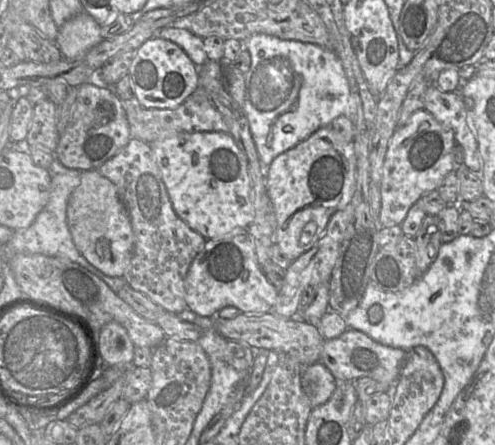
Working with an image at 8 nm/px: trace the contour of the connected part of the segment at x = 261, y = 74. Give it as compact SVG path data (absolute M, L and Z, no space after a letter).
M268 34L250 36L242 41L242 47L248 50L251 57L249 70L244 74L242 110L264 167L268 167L275 157L295 147L319 128L330 126L336 117L346 116L354 122L355 103L342 64L332 49L313 43L284 40Z

